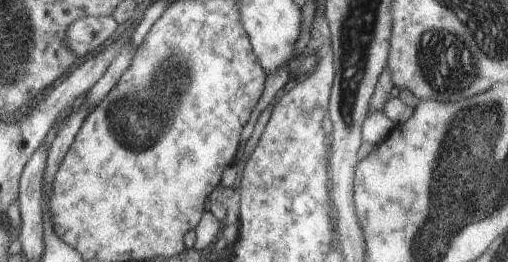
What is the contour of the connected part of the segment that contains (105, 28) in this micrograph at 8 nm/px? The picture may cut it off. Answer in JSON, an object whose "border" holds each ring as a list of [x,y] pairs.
{"border":[[[84,16],[66,30],[66,39],[76,59],[84,59],[105,47],[121,30],[113,16]]]}

